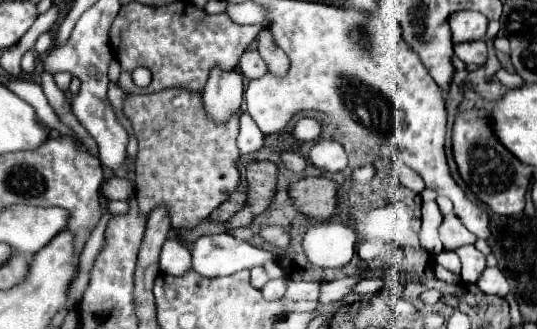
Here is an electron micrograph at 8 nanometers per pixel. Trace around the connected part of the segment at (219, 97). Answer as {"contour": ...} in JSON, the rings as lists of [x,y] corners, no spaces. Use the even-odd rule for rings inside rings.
{"contour":[[[214,71],[202,93],[204,111],[214,123],[226,123],[240,109],[242,95],[244,83],[238,71]]]}

